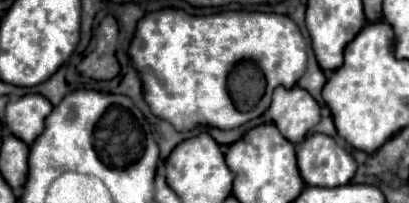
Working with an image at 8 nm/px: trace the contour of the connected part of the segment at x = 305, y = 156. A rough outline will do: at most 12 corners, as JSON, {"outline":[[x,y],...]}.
{"outline":[[327,134],[297,152],[307,186],[349,184],[357,162]]}

